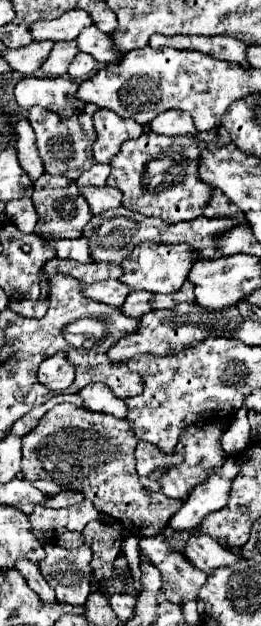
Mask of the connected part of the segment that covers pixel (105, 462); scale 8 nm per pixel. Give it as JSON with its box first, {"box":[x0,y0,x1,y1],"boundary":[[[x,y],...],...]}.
{"box":[21,404,183,538],"boundary":[[[59,404],[47,416],[43,416],[43,420],[39,422],[35,430],[23,436],[23,470],[21,472],[25,480],[29,482],[55,480],[63,484],[65,480],[65,488],[75,488],[83,492],[85,498],[91,500],[99,512],[121,520],[131,534],[139,538],[157,536],[167,528],[171,516],[181,508],[183,502],[167,498],[163,492],[147,494],[141,488],[139,476],[135,470],[135,456],[133,456],[135,444],[137,444],[137,438],[135,438],[135,432],[131,432],[131,426],[127,424],[127,420],[119,420],[111,414],[81,410],[73,404]]]}

